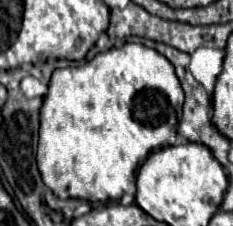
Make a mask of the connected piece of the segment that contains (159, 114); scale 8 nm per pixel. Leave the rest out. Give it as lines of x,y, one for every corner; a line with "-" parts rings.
125,43
119,49
97,53
85,65
55,69
41,107
37,165
43,183
61,199
77,197
91,203
119,201
123,193
135,193
135,173
147,155
159,147
175,145
181,105
183,89
175,69
145,45

